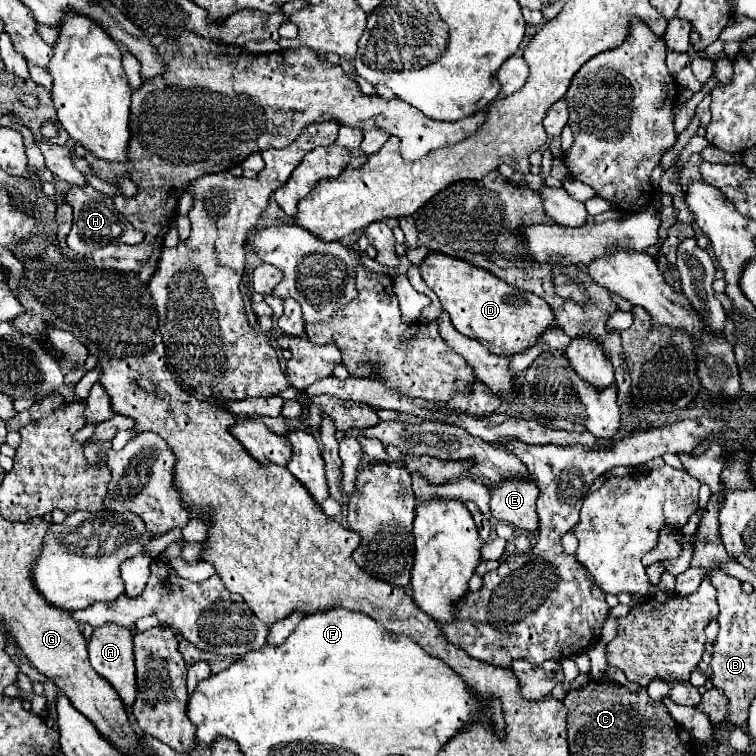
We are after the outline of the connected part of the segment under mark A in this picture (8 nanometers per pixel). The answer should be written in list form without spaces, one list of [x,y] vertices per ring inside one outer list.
[[[104,624],[94,628],[90,640],[88,640],[88,654],[92,668],[106,678],[122,698],[124,706],[130,708],[136,698],[136,676],[134,676],[134,654],[132,654],[132,634],[128,628],[118,624]]]

